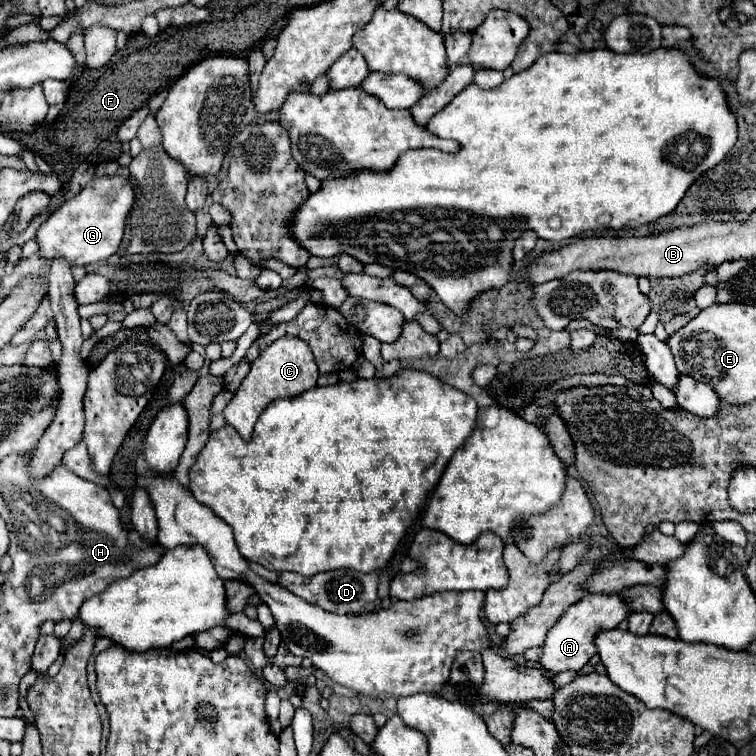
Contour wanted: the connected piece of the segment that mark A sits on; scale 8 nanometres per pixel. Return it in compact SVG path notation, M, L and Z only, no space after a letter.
M588 593L580 603L572 605L548 631L548 637L544 641L544 655L540 657L542 667L552 673L582 669L596 653L596 633L600 633L600 629L616 629L630 613L632 609L622 593Z

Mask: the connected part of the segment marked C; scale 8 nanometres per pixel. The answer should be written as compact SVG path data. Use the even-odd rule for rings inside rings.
M288 335L280 337L272 345L268 345L260 353L260 357L252 363L250 373L244 377L232 401L226 405L224 419L228 425L236 429L236 433L244 441L250 441L254 423L260 417L260 413L266 409L266 405L270 405L274 399L288 399L312 389L316 385L316 379L318 379L318 367L310 347L298 337L288 337Z

